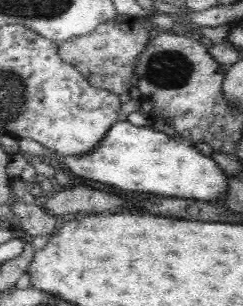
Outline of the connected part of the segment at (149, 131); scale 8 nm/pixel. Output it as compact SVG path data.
M117 121L111 125L106 137L97 147L83 155L58 155L33 139L20 141L20 152L29 158L43 159L58 168L65 166L75 175L105 185L117 187L125 192L141 192L188 200L217 200L227 192L227 177L217 163L195 150L192 143L169 137L151 126L135 127L129 121Z

